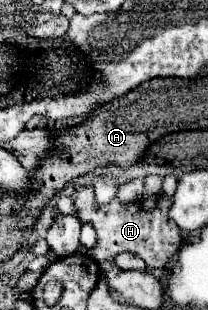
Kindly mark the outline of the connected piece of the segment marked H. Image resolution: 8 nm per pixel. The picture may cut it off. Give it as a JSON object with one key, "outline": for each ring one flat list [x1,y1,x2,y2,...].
{"outline":[[86,184,72,194,72,200,80,222,92,224,98,232,98,244,94,250,90,250,90,258,94,258,96,262,102,262,110,256,118,256,120,252,132,252,138,254,148,268,166,268,170,258,182,246,180,228,168,218,168,210,172,206,172,198,168,196,146,200,142,198,134,202,122,202,118,198,112,198,108,204,96,204,94,186]]}

